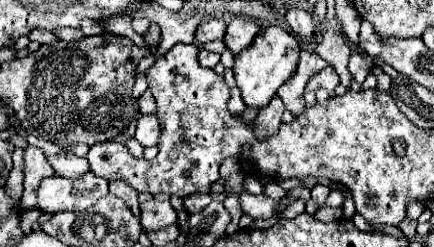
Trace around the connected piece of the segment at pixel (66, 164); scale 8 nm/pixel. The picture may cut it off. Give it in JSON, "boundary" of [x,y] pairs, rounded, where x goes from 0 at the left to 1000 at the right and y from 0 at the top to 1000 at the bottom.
{"boundary":[[[143,611],[124,636],[115,636],[111,652],[124,676],[129,709],[143,709],[143,717],[157,717],[157,725],[180,725],[184,709],[207,692],[198,636],[175,636],[171,619],[157,619],[157,611]]]}

